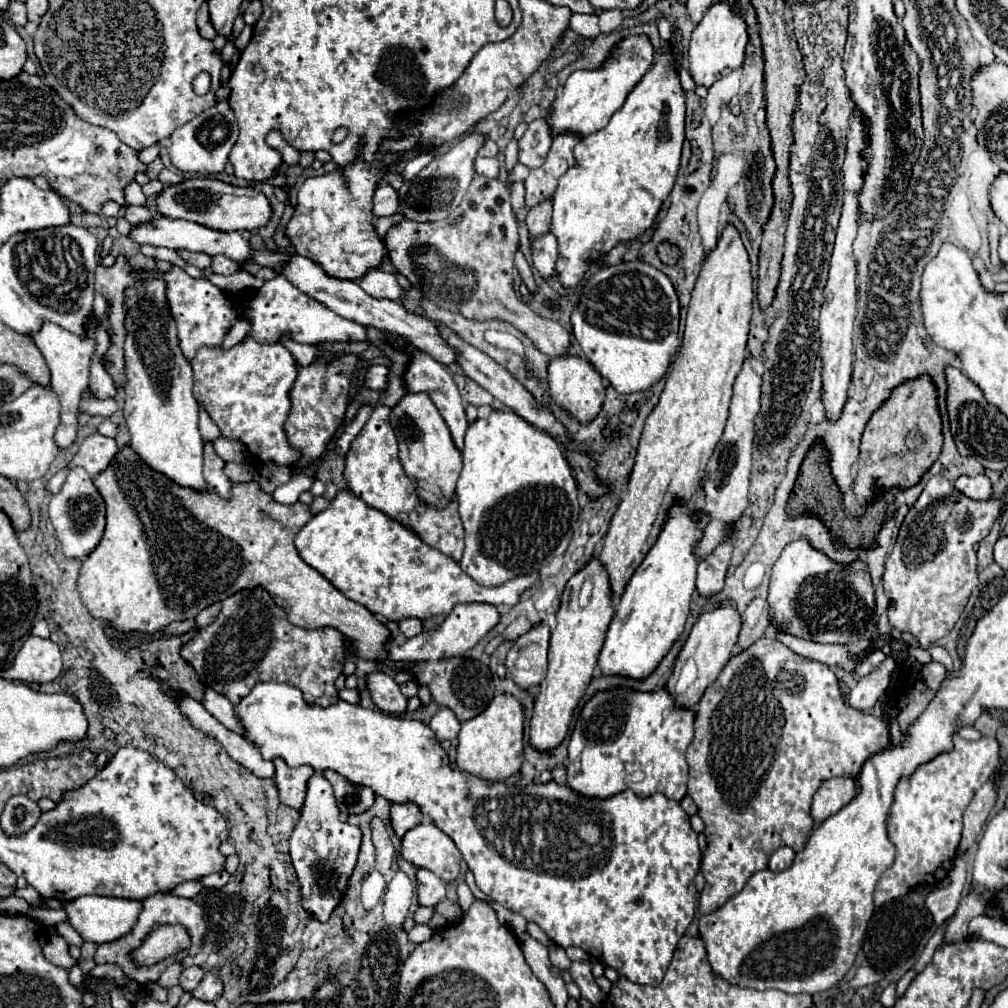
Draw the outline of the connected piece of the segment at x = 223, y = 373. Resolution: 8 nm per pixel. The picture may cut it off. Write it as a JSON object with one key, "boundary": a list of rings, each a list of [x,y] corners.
{"boundary":[[[245,336],[233,348],[203,346],[191,360],[195,378],[195,400],[205,408],[209,418],[219,426],[221,436],[241,442],[251,454],[251,466],[263,468],[265,462],[293,466],[301,458],[301,450],[287,442],[283,424],[289,412],[289,390],[297,376],[295,358],[287,348],[277,344],[261,344]]]}

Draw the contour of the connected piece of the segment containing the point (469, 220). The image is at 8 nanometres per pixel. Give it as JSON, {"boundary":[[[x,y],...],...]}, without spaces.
{"boundary":[[[477,174],[463,202],[447,218],[439,222],[411,222],[409,218],[403,218],[387,232],[385,248],[397,272],[403,274],[411,282],[411,286],[421,290],[425,296],[431,296],[431,302],[435,302],[439,308],[459,312],[465,318],[479,320],[479,322],[485,320],[509,322],[517,330],[521,330],[535,344],[535,348],[539,348],[549,358],[563,356],[569,346],[569,332],[559,322],[537,316],[525,302],[521,302],[515,296],[513,260],[515,260],[515,250],[519,248],[517,228],[519,226],[511,212],[511,194],[507,186],[501,180]]]}

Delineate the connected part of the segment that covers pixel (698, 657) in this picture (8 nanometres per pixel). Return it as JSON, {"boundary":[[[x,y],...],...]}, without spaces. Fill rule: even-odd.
{"boundary":[[[717,604],[713,610],[707,610],[707,612],[703,612],[703,614],[697,618],[697,622],[695,622],[695,626],[693,626],[693,630],[691,630],[691,634],[689,634],[689,638],[687,638],[687,642],[685,642],[681,654],[679,654],[679,658],[677,658],[677,664],[675,664],[675,668],[673,668],[673,672],[671,672],[669,680],[667,680],[667,690],[669,690],[669,694],[675,698],[677,706],[693,708],[693,706],[701,700],[705,688],[707,688],[711,682],[715,682],[715,678],[719,676],[719,672],[723,670],[723,666],[725,666],[725,664],[729,662],[729,658],[733,656],[733,646],[737,644],[739,630],[741,630],[741,614],[739,614],[737,608],[731,606],[731,604],[727,604],[727,606],[725,606],[725,604]],[[689,658],[693,658],[695,664],[697,664],[697,678],[695,678],[695,682],[693,682],[691,686],[687,686],[683,692],[677,692],[675,686],[677,686],[681,668],[685,666],[685,662],[687,662]]]}

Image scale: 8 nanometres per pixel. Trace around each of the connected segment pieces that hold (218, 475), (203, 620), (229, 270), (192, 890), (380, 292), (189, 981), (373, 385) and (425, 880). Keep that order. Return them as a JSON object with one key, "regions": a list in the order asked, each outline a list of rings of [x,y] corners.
{"regions":[[[[211,442],[205,444],[205,464],[203,464],[203,476],[207,482],[207,488],[217,492],[223,498],[231,496],[231,480],[223,474],[223,460],[213,452]]],[[[215,602],[215,604],[207,606],[205,610],[201,610],[201,612],[195,616],[195,628],[205,628],[207,624],[211,624],[211,622],[217,618],[219,610],[221,610],[221,604],[219,604],[219,602]]],[[[213,256],[213,264],[211,264],[215,274],[223,274],[223,276],[231,276],[239,270],[239,264],[227,256]]],[[[183,882],[175,888],[175,896],[183,896],[183,898],[195,898],[205,890],[205,886],[201,882]]],[[[371,270],[369,274],[365,274],[361,280],[357,280],[357,284],[371,294],[373,298],[387,298],[387,300],[395,300],[395,302],[403,302],[405,300],[405,290],[403,286],[397,282],[395,274],[387,274],[383,270]]],[[[199,966],[185,968],[185,970],[183,970],[183,974],[179,976],[179,984],[181,984],[181,988],[183,988],[183,990],[193,992],[193,990],[195,990],[195,986],[203,980],[203,976],[205,976],[205,970],[201,970]]],[[[369,366],[365,374],[365,386],[371,390],[385,390],[387,388],[387,374],[385,366]]],[[[417,870],[417,902],[421,906],[437,906],[445,898],[445,882],[433,872]]]]}

